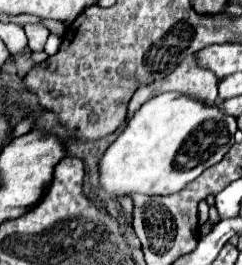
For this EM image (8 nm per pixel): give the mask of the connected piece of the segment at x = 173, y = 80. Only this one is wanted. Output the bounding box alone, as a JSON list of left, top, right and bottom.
[128,57,218,119]

